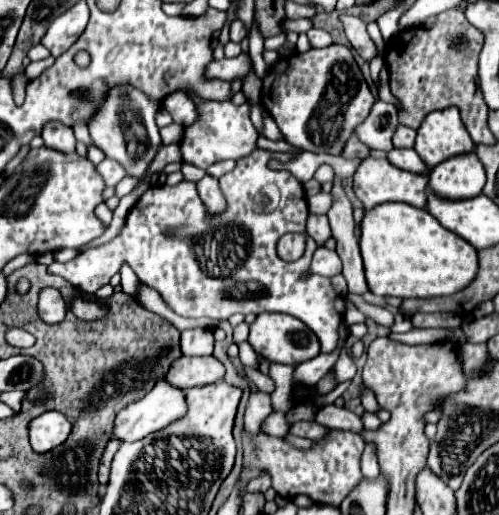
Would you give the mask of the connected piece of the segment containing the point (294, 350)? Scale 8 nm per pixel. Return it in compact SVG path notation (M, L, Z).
M261 313L261 315L257 315L255 323L251 325L249 343L265 359L275 361L275 363L283 363L283 365L291 365L291 367L295 367L303 361L309 361L321 353L321 345L319 345L317 335L309 327L305 327L305 323L301 323L299 319L285 315L285 313Z

